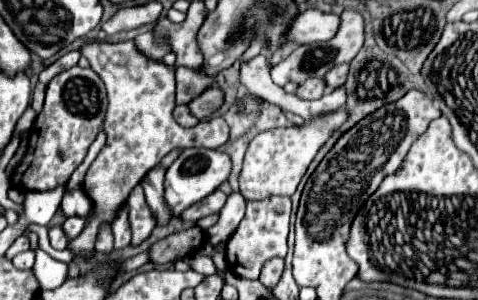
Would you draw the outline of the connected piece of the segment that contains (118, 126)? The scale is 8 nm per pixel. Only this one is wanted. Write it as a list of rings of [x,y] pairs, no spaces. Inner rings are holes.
[[[133,41],[123,43],[91,43],[81,49],[91,63],[91,69],[103,79],[107,87],[109,107],[103,121],[103,131],[107,143],[91,163],[83,191],[91,199],[91,213],[87,217],[85,229],[69,241],[69,249],[75,257],[91,257],[95,251],[95,241],[103,223],[113,223],[117,211],[125,205],[129,193],[143,175],[153,169],[169,151],[187,149],[187,147],[207,147],[219,149],[229,139],[229,127],[223,117],[211,117],[201,120],[195,127],[181,127],[173,119],[175,109],[175,73],[171,67],[161,65],[143,57]]]

